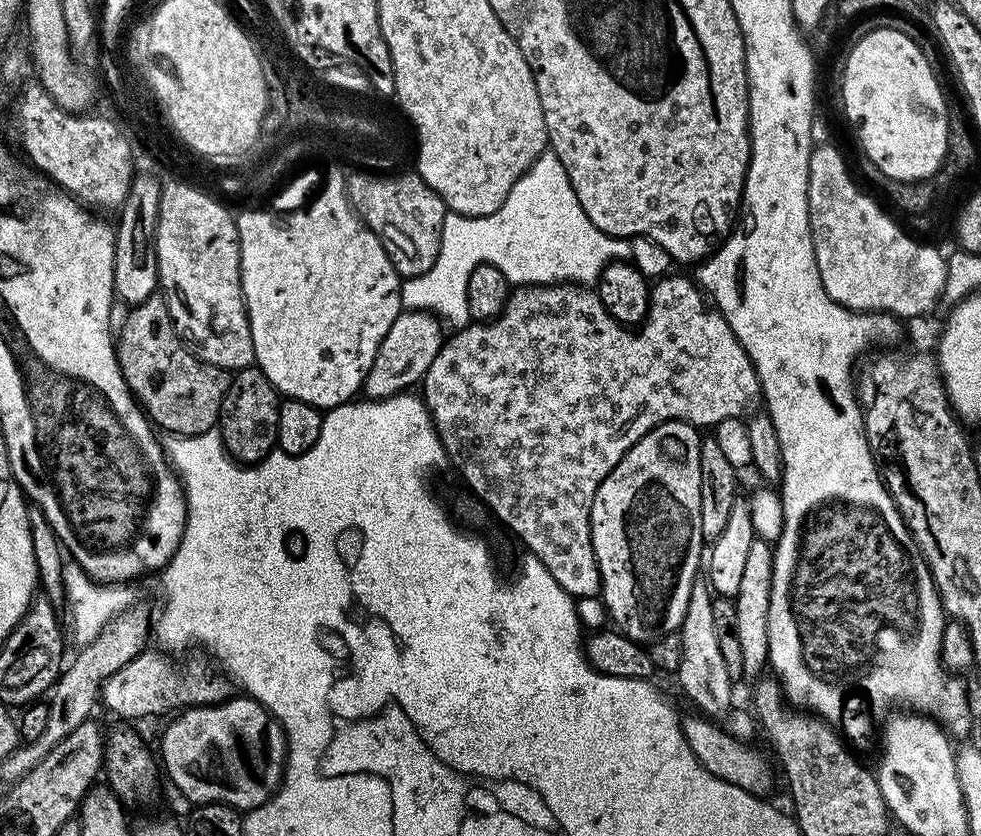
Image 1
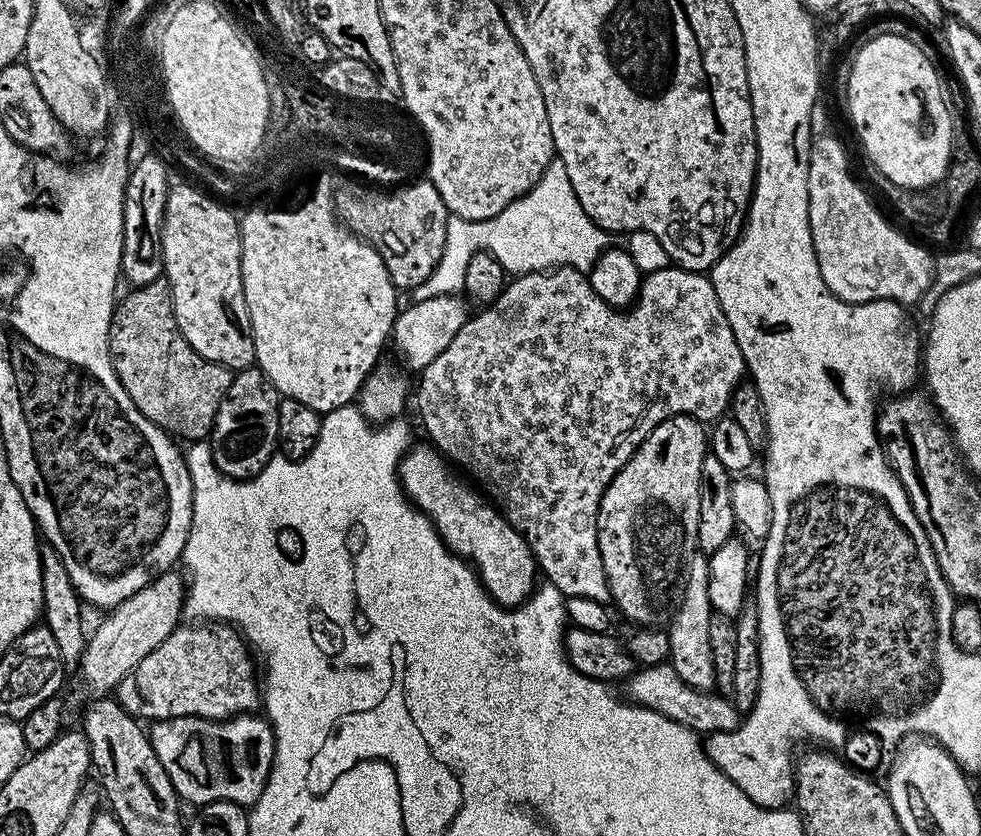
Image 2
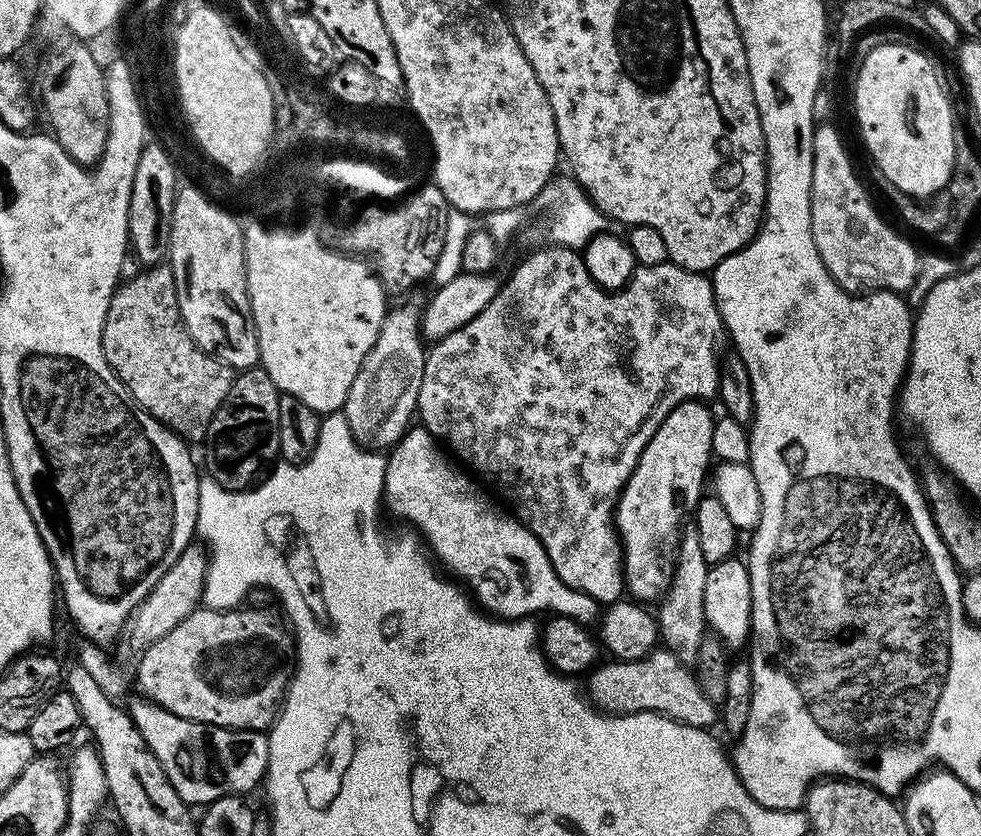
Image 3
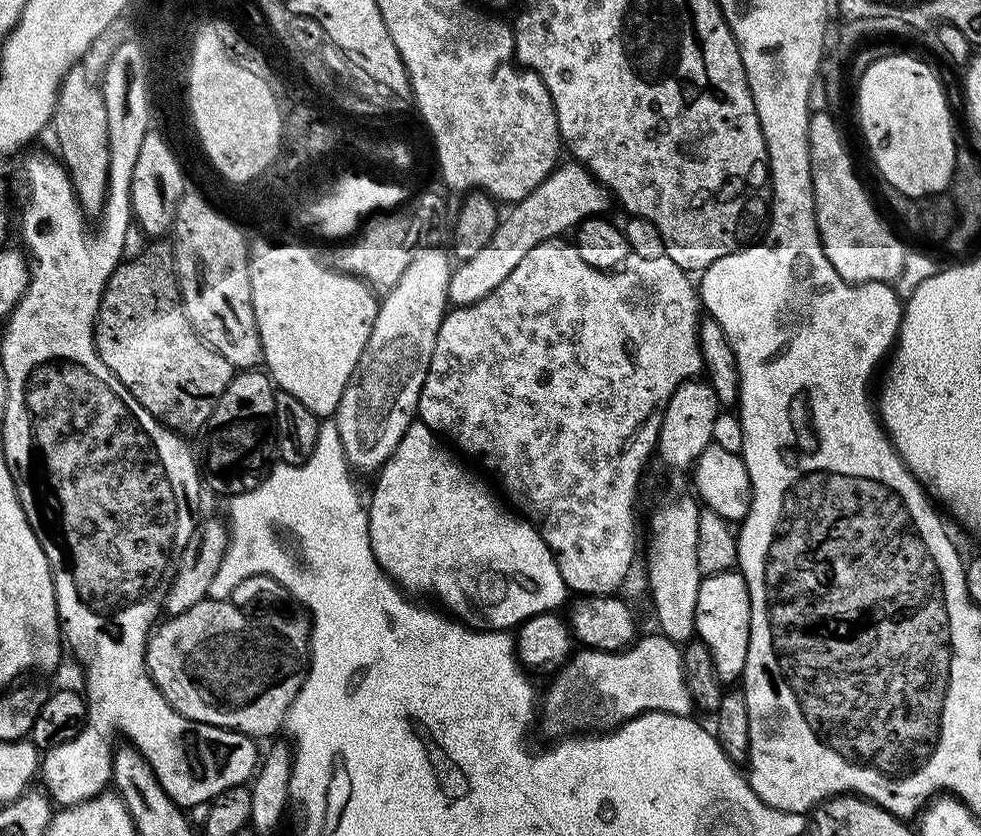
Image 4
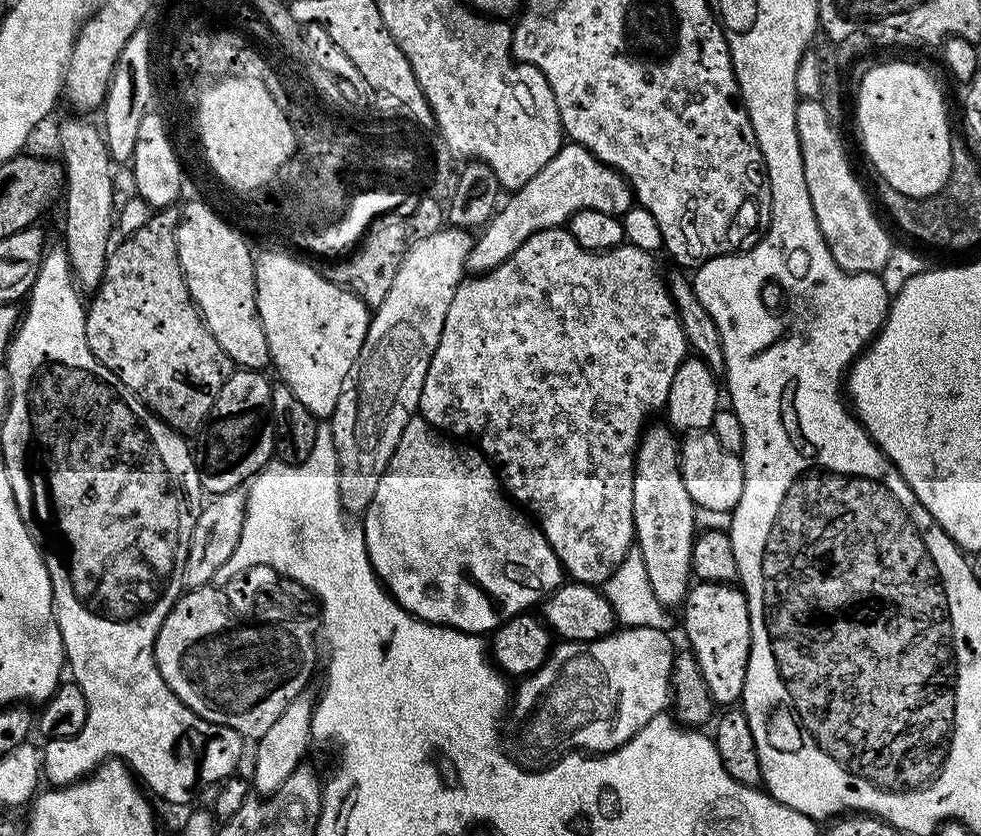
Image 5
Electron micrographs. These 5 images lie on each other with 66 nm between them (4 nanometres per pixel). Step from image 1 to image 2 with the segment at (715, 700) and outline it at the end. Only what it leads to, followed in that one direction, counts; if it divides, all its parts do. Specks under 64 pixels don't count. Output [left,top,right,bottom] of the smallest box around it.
[666,554,716,692]

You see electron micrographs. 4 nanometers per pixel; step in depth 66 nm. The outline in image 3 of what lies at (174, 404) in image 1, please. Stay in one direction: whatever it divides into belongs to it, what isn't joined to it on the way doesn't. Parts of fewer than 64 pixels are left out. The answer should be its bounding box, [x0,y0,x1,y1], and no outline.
[102,262,234,442]

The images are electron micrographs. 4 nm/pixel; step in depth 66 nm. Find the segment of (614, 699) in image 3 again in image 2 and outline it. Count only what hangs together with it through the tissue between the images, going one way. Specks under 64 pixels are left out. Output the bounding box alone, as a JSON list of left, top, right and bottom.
[626,662,742,734]

